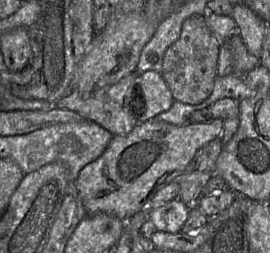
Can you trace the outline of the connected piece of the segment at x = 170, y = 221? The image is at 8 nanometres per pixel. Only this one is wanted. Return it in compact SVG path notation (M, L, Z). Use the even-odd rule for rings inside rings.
M175 198L159 207L149 209L147 218L155 226L156 231L178 233L181 232L189 215L190 207Z

